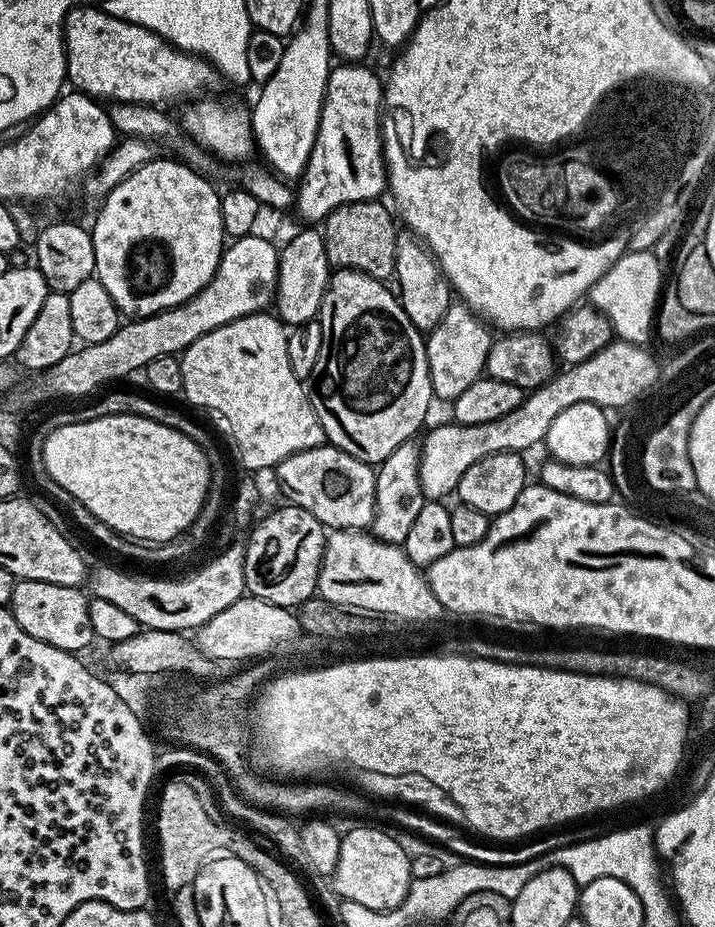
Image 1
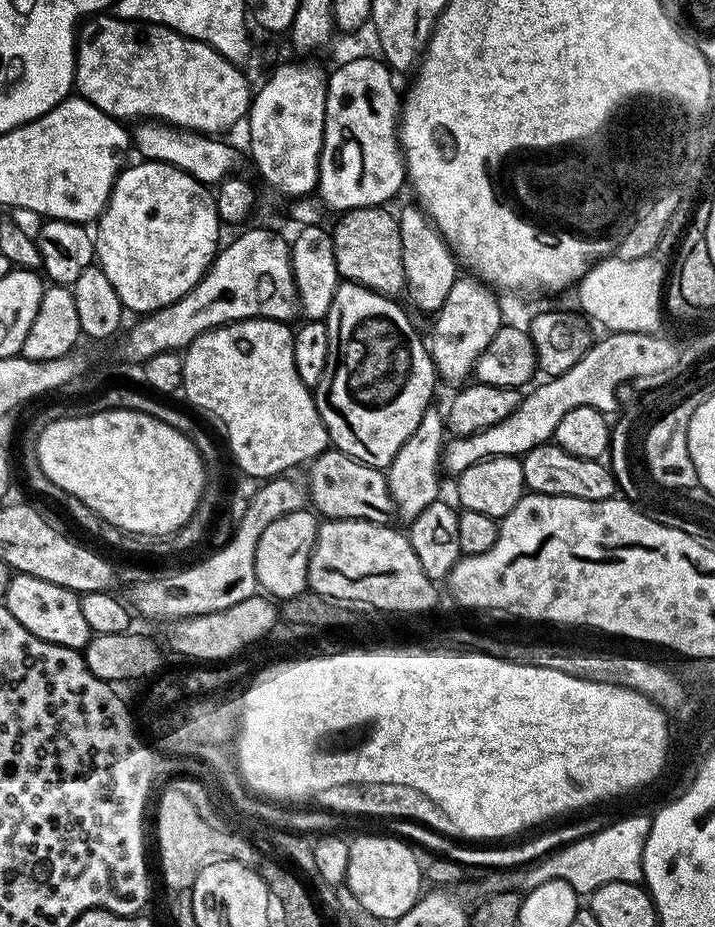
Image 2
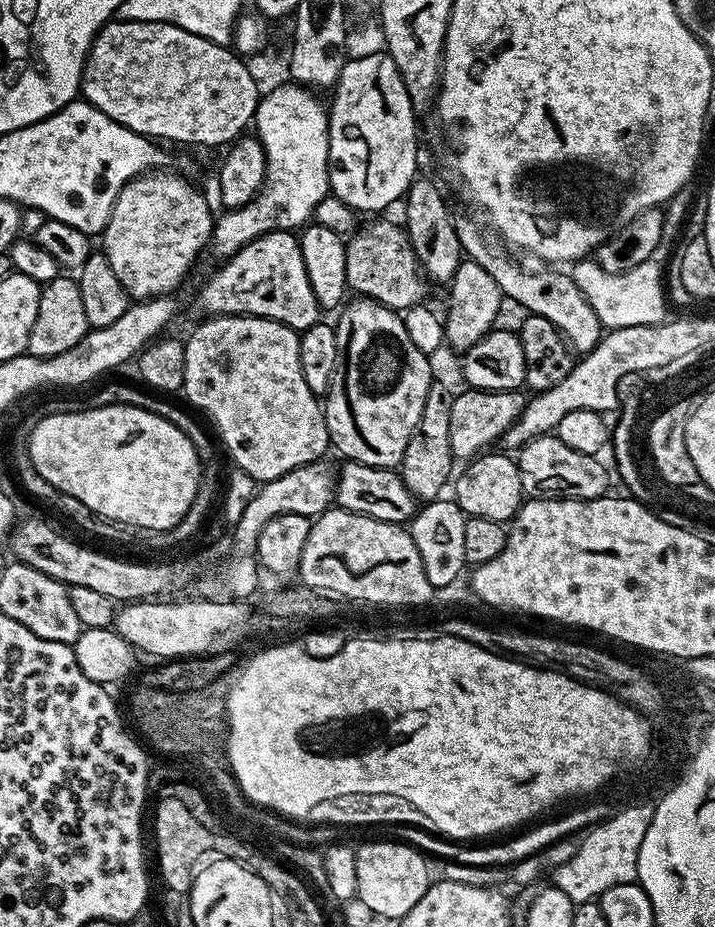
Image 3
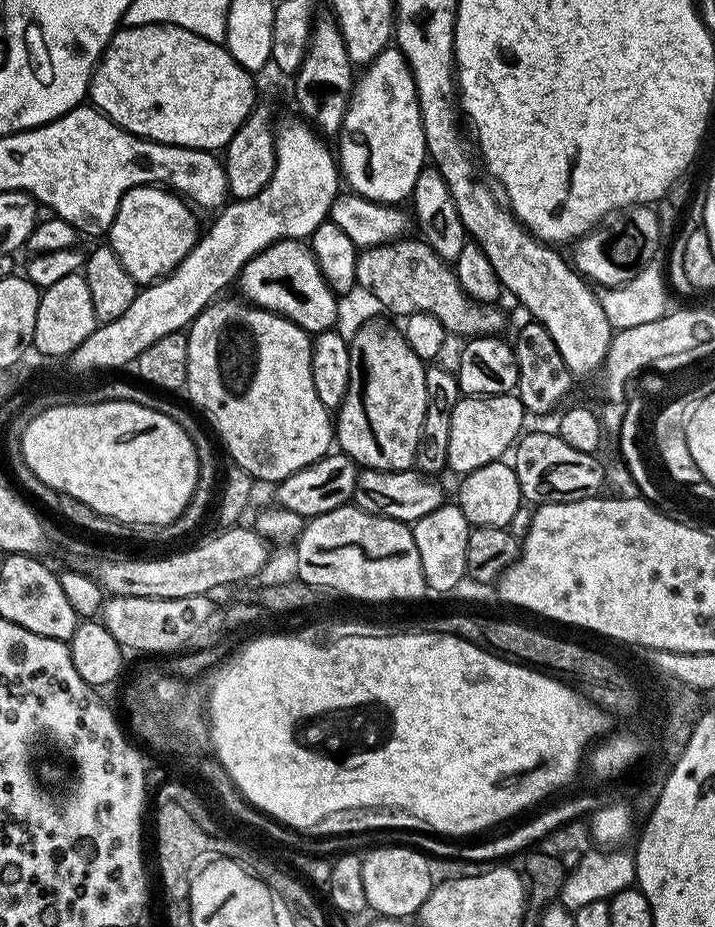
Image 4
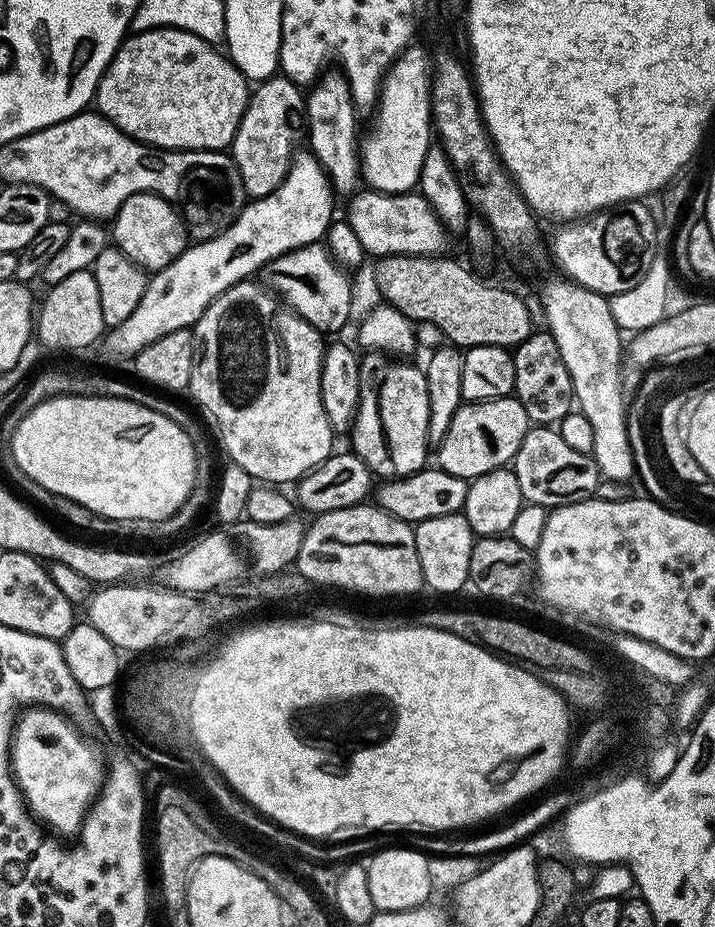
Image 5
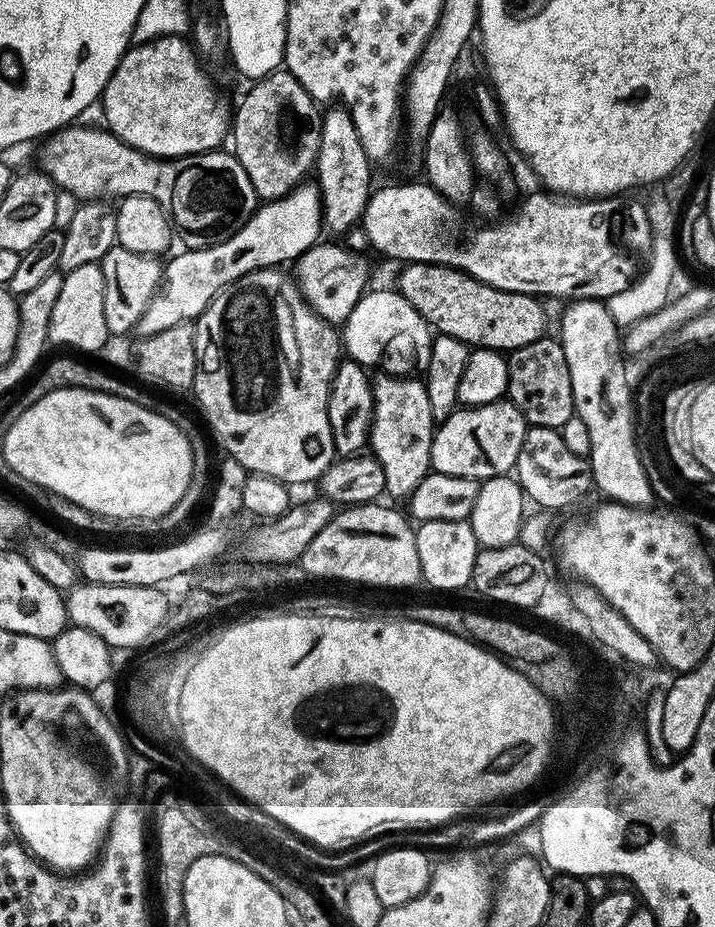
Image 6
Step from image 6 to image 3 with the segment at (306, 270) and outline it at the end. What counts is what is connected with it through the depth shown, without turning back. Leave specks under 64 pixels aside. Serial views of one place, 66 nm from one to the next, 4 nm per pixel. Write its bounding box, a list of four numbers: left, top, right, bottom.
[196,231,322,333]

